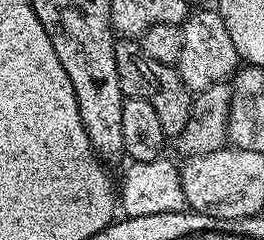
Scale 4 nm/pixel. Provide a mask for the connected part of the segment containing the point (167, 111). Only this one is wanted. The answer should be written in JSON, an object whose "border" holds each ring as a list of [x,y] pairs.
{"border":[[[133,41],[117,43],[115,61],[119,69],[119,85],[125,98],[142,99],[150,103],[159,116],[159,125],[163,125],[163,133],[166,137],[176,137],[179,133],[183,133],[187,125],[187,117],[191,117],[194,92],[185,84],[176,66],[148,59],[141,52],[140,46]]]}

